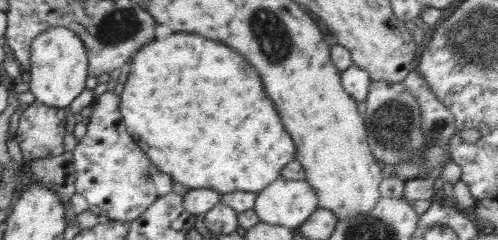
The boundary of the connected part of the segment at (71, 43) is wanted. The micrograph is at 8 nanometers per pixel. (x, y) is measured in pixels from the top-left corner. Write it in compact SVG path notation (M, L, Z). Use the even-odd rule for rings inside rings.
M57 26L41 32L31 41L29 90L35 100L49 107L64 109L69 107L77 95L85 89L88 77L87 49L73 30Z

